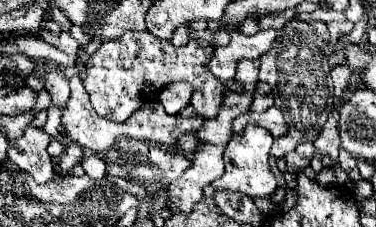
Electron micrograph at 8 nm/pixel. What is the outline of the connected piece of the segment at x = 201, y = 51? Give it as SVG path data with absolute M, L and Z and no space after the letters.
M125 32L119 40L103 42L103 46L85 62L87 78L85 90L91 96L91 104L99 116L123 122L129 114L143 104L141 86L145 82L161 88L165 84L185 80L195 86L191 106L203 114L203 118L215 118L223 100L223 84L207 70L207 62L213 56L213 46L207 40L189 40L189 44L175 48L167 40L155 38L151 32Z

